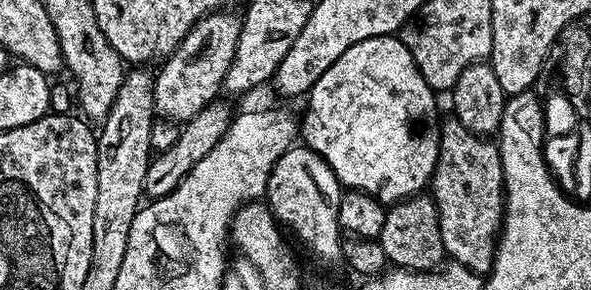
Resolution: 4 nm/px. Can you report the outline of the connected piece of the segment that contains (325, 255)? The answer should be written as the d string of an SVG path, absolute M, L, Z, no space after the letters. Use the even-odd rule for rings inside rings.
M295 146L289 148L272 168L272 174L268 178L266 187L265 203L271 212L274 213L275 220L283 229L294 231L294 236L311 252L314 256L319 256L322 260L338 260L342 255L343 237L340 235L338 227L338 211L342 201L344 189L336 178L332 166L324 158L305 146Z

